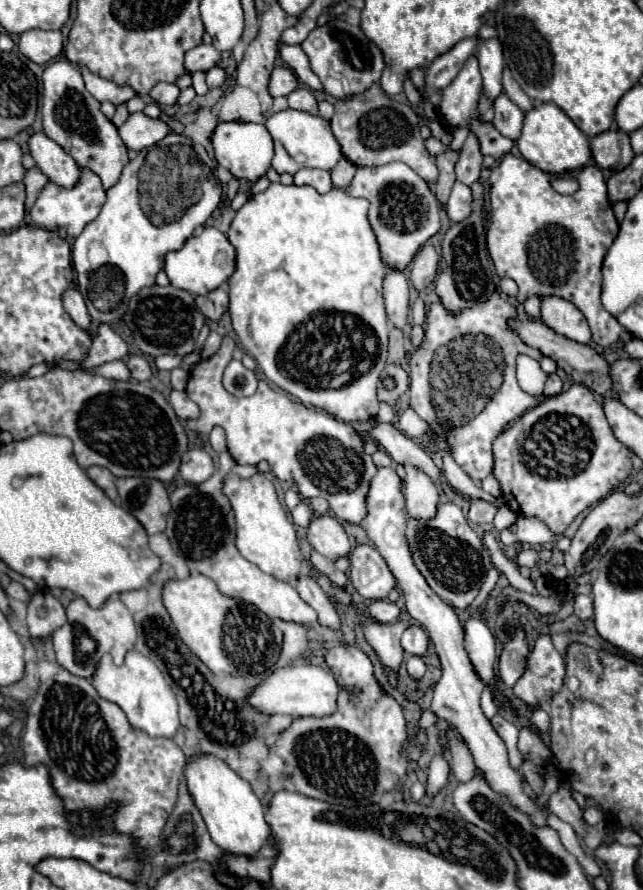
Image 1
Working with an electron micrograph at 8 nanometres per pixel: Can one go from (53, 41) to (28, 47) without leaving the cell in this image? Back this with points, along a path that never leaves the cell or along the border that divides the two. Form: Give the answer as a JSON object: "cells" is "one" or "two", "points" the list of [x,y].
{"cells":"one","points":[[44,44]]}

